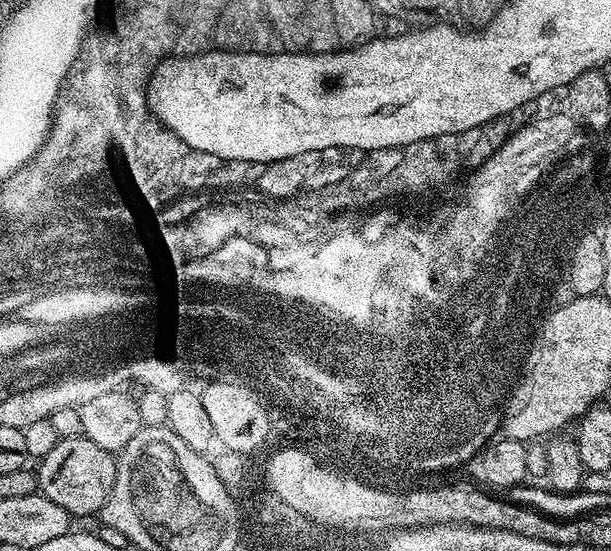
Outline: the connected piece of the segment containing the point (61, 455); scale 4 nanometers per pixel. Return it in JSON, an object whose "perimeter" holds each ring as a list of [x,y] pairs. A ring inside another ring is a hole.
{"perimeter":[[[64,436],[48,454],[41,456],[37,464],[37,491],[41,496],[56,502],[74,518],[101,513],[116,478],[116,460],[111,452],[96,446],[96,442],[87,436]]]}

